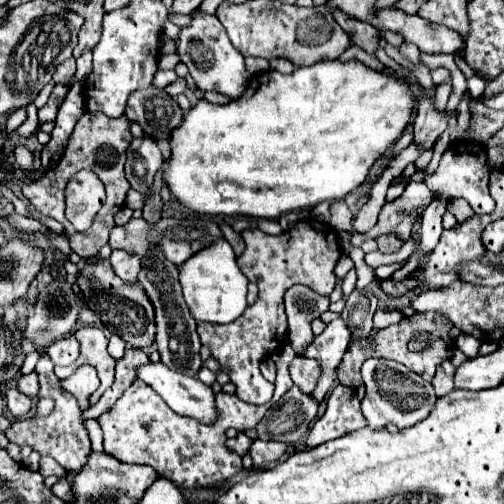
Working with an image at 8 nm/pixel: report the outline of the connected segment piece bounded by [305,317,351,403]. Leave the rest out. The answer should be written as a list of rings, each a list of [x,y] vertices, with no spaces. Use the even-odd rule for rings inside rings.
[[[339,317],[331,321],[321,335],[315,337],[315,341],[307,347],[305,357],[317,359],[321,363],[321,376],[314,391],[311,393],[317,403],[321,403],[324,397],[334,385],[335,369],[339,367],[347,347],[351,343],[351,331],[347,323]]]

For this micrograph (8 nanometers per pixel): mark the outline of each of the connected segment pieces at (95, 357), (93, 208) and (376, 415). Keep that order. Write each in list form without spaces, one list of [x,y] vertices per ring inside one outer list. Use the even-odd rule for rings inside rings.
[[[83,327],[77,333],[77,339],[81,343],[81,355],[79,359],[67,367],[67,373],[61,373],[59,377],[63,379],[65,375],[73,373],[79,365],[91,365],[97,369],[101,385],[99,389],[93,393],[93,405],[101,399],[101,395],[105,393],[105,389],[109,389],[113,385],[113,371],[115,371],[115,359],[107,353],[107,337],[103,335],[101,329],[97,327]]]
[[[79,171],[67,183],[65,187],[65,217],[73,223],[75,231],[87,231],[93,223],[93,217],[97,215],[97,211],[101,209],[105,201],[105,189],[103,183],[97,179],[97,175],[93,175],[91,171]]]
[[[367,359],[361,367],[361,375],[365,381],[365,399],[361,403],[363,415],[367,419],[367,425],[373,429],[383,429],[389,423],[397,425],[399,429],[413,427],[415,423],[423,421],[429,411],[433,409],[437,395],[431,387],[431,383],[423,381],[417,373],[409,371],[405,365],[387,361],[387,359]]]

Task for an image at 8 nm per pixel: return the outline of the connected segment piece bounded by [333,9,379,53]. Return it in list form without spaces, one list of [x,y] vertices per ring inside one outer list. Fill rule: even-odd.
[[[333,9],[333,17],[335,17],[335,21],[351,35],[353,45],[363,47],[367,53],[373,53],[373,51],[379,47],[377,29],[375,29],[371,23],[357,21],[357,19],[345,15],[345,13],[339,11],[339,9]]]

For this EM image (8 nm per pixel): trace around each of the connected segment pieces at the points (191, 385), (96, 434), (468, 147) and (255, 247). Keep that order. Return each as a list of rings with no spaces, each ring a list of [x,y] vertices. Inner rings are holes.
[[[149,363],[139,367],[137,371],[139,379],[143,379],[147,385],[151,385],[161,399],[177,413],[183,417],[191,417],[203,425],[215,423],[217,421],[217,407],[215,407],[215,393],[211,393],[211,387],[201,383],[199,379],[187,377],[187,375],[177,375],[177,371],[171,371],[169,367],[165,367],[163,363]]]
[[[89,419],[89,421],[85,421],[85,427],[87,427],[87,431],[89,431],[93,451],[105,451],[105,449],[103,449],[103,435],[101,435],[99,423],[97,423],[95,419]]]
[[[461,139],[459,143],[451,145],[441,161],[439,161],[439,167],[435,169],[435,173],[427,175],[425,177],[425,185],[437,193],[437,195],[443,195],[445,199],[451,199],[451,197],[461,197],[465,199],[476,214],[486,214],[493,211],[495,203],[489,194],[489,163],[487,163],[487,149],[483,143],[479,141],[473,141],[473,139]]]
[[[315,219],[301,221],[291,231],[285,231],[277,237],[265,235],[259,229],[243,231],[241,235],[247,247],[243,255],[237,259],[239,269],[249,281],[253,281],[259,287],[259,299],[251,307],[247,307],[243,315],[237,317],[233,323],[229,325],[199,323],[197,331],[201,343],[211,347],[213,357],[223,367],[231,369],[229,379],[237,387],[235,395],[247,403],[259,405],[267,403],[273,397],[273,383],[265,381],[265,377],[259,371],[259,363],[265,355],[269,355],[281,343],[285,343],[285,333],[287,333],[287,317],[283,307],[285,291],[295,283],[303,283],[311,289],[323,289],[325,297],[331,295],[331,291],[335,289],[333,269],[341,257],[341,247],[329,223],[321,223]]]

